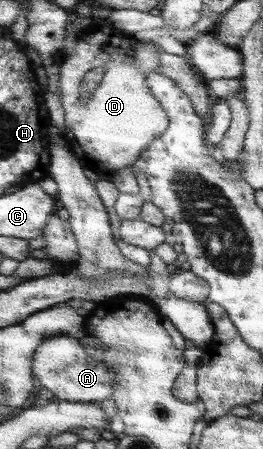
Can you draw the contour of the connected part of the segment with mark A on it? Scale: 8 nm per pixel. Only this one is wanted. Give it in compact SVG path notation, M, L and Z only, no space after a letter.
M66 333L52 335L37 347L32 372L38 386L48 389L59 400L70 403L105 402L112 396L116 384L116 373L101 360L99 353L91 358L79 339Z

